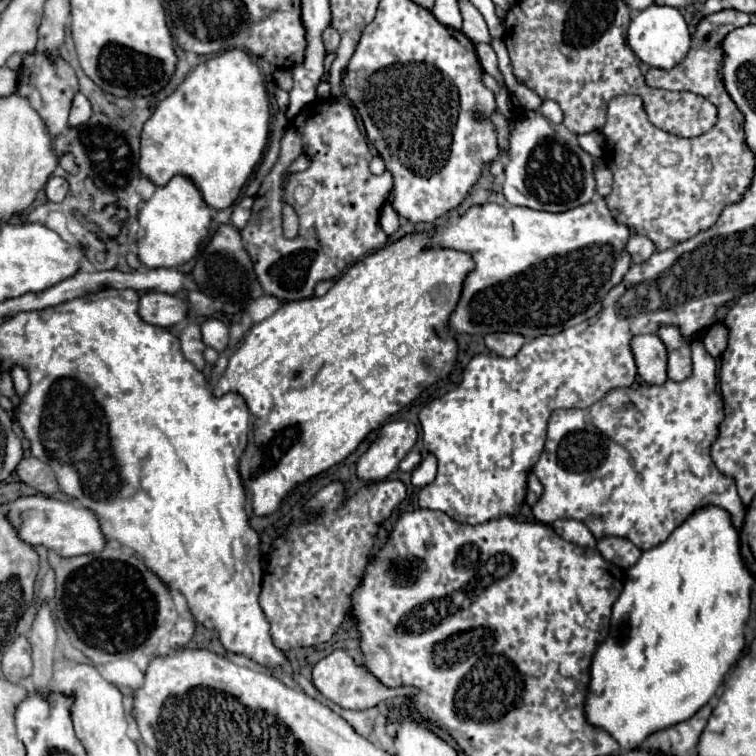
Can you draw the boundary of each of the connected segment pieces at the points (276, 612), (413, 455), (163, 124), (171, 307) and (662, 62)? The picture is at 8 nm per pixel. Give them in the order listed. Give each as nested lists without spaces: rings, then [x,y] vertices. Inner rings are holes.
[[[335,480],[305,502],[305,510],[313,514],[313,520],[301,526],[289,526],[275,538],[267,554],[267,566],[263,572],[263,590],[259,596],[259,604],[271,624],[271,636],[277,648],[281,648],[283,652],[291,648],[315,648],[333,638],[341,624],[351,616],[351,594],[353,590],[357,590],[365,576],[379,524],[393,514],[395,506],[399,506],[405,496],[407,488],[401,480],[381,480],[359,488],[351,498],[347,498],[345,484],[341,480]]]
[[[411,450],[403,460],[401,460],[401,464],[399,464],[399,468],[403,470],[403,472],[413,472],[415,468],[417,468],[417,464],[421,462],[421,454],[417,452],[417,450]]]
[[[237,48],[221,52],[215,58],[201,62],[145,122],[141,132],[139,170],[155,186],[165,186],[173,176],[183,174],[199,188],[203,200],[211,208],[225,210],[239,198],[241,188],[263,156],[269,136],[269,118],[269,98],[265,78],[259,68],[249,60],[245,52]]]
[[[145,292],[141,294],[141,300],[139,300],[139,314],[147,324],[169,328],[187,320],[189,306],[185,300],[173,294]]]
[[[651,4],[649,8],[641,10],[631,20],[627,42],[641,62],[655,66],[655,68],[673,68],[675,64],[679,64],[685,58],[685,54],[691,46],[691,34],[689,34],[683,14],[677,8]]]

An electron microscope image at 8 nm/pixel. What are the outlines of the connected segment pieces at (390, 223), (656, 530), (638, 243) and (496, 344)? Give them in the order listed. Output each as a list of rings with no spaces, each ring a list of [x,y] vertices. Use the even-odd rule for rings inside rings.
[[[387,202],[387,204],[383,206],[383,210],[381,210],[379,224],[381,224],[381,228],[383,228],[383,232],[385,232],[387,236],[391,236],[393,232],[397,232],[397,228],[399,228],[399,216],[397,216],[397,212],[391,208],[389,202]]]
[[[695,340],[691,344],[691,350],[693,350],[693,374],[683,380],[683,382],[673,382],[673,380],[667,380],[665,384],[661,386],[641,386],[637,390],[633,388],[617,388],[617,390],[611,390],[609,394],[605,394],[599,402],[595,402],[591,408],[583,408],[583,410],[555,410],[549,418],[549,426],[547,426],[547,442],[545,442],[545,450],[539,458],[539,462],[533,466],[533,474],[541,480],[543,484],[543,494],[541,498],[537,500],[537,504],[533,506],[533,516],[543,522],[543,524],[553,524],[555,520],[559,518],[575,518],[579,522],[585,522],[585,526],[591,530],[591,534],[601,540],[605,536],[621,536],[621,538],[627,538],[631,540],[637,548],[641,550],[649,550],[661,542],[665,542],[669,538],[669,534],[681,526],[691,514],[695,514],[697,510],[705,508],[705,506],[719,506],[723,510],[729,512],[731,516],[731,524],[735,526],[735,530],[739,530],[745,522],[745,506],[737,494],[737,488],[735,488],[735,482],[733,478],[721,474],[717,470],[717,466],[713,466],[713,460],[711,460],[711,444],[717,440],[717,426],[721,424],[721,418],[725,418],[725,408],[723,408],[723,400],[721,396],[715,392],[717,388],[717,364],[715,360],[709,356],[709,352],[705,350],[705,346]],[[627,402],[633,402],[637,406],[633,408],[627,408]]]
[[[633,234],[633,236],[629,238],[629,242],[627,242],[625,248],[627,248],[627,252],[631,254],[631,258],[633,258],[635,264],[645,262],[645,260],[655,252],[653,242],[651,242],[649,238],[641,236],[641,234]]]
[[[497,332],[497,334],[487,334],[485,342],[487,342],[487,348],[497,356],[511,358],[517,354],[517,350],[521,350],[521,346],[525,344],[525,338],[521,338],[521,334]]]

